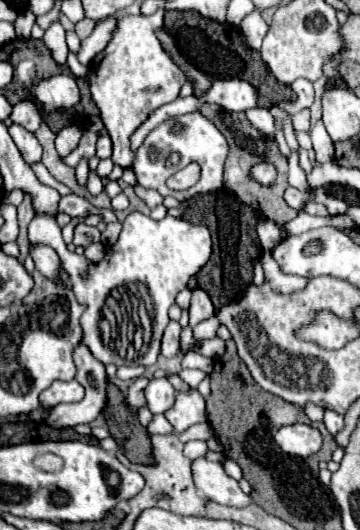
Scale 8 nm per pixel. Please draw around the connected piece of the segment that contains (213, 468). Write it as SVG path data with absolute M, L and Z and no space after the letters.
M198 458L194 460L192 468L196 488L206 500L232 508L246 508L248 504L252 504L252 498L240 490L238 482L230 478L218 462Z

